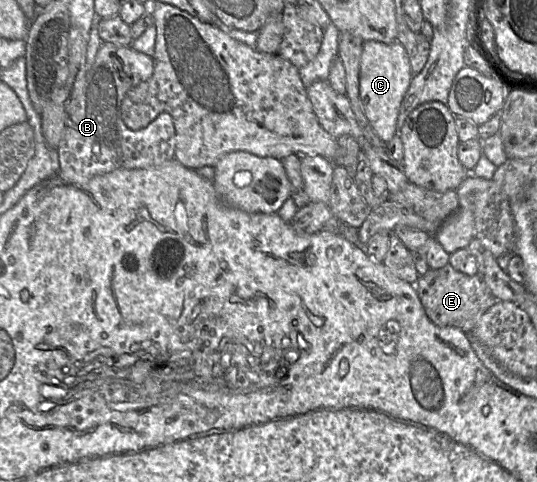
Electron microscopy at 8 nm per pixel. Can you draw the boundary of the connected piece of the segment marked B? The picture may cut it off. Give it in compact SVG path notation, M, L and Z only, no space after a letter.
M102 42L93 65L86 72L82 95L70 98L66 107L66 122L58 146L59 173L64 178L88 178L117 169L149 169L159 167L174 158L175 127L171 115L160 113L146 127L138 130L128 128L121 113L121 103L126 92L151 78L153 58L138 52L131 46Z

